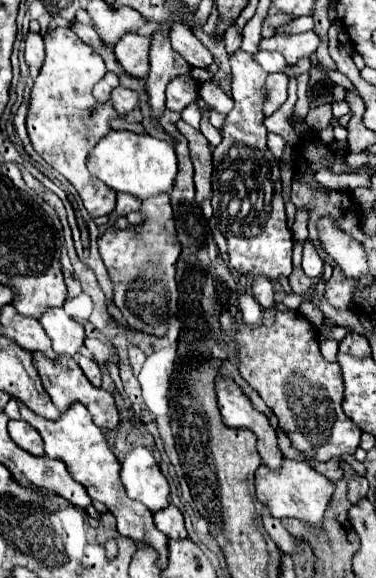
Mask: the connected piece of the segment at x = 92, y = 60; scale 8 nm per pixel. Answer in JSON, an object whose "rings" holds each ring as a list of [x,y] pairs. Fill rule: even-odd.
{"rings":[[[56,28],[44,36],[46,58],[32,86],[26,130],[34,150],[58,170],[80,194],[90,216],[106,216],[116,208],[116,192],[98,178],[92,178],[86,168],[86,156],[94,144],[110,132],[108,120],[118,116],[110,102],[98,104],[92,88],[106,74],[104,60],[84,44],[72,28]]]}

